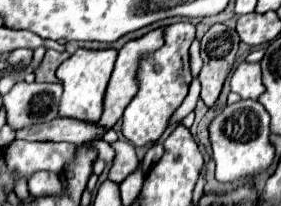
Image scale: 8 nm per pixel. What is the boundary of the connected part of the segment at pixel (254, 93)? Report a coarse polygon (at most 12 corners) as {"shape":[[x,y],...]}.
{"shape":[[242,62],[230,78],[232,92],[258,100],[264,92],[260,64]]}

